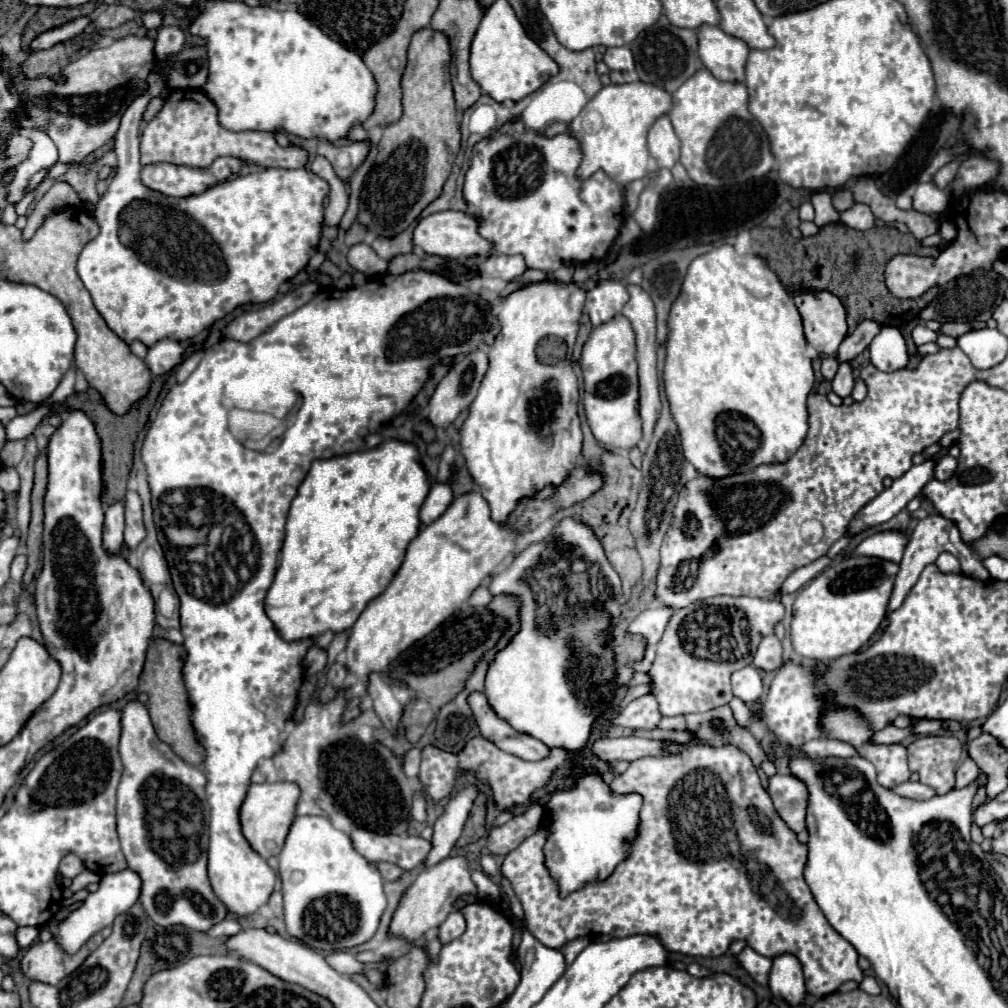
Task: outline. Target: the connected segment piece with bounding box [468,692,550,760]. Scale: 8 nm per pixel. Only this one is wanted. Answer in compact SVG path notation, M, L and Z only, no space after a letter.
M474 692L468 698L472 714L476 716L482 736L494 742L500 750L514 754L522 760L544 760L550 754L550 748L530 734L514 730L506 720L502 720L494 708L488 704L488 698L482 692Z

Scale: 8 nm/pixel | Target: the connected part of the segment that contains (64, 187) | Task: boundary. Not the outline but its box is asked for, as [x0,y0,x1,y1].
[24,182,80,238]

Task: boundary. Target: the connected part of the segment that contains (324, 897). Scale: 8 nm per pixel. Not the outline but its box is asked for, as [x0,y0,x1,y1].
[278,816,386,950]

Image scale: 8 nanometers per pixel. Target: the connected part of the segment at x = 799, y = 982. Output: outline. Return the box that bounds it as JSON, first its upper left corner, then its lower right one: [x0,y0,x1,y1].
[768,954,806,1006]

